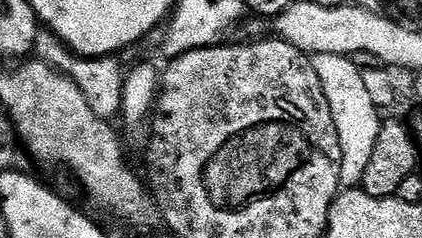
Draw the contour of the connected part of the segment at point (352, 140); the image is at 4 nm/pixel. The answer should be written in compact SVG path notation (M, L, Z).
M318 54L312 56L311 61L318 74L318 82L326 94L326 102L330 102L330 114L334 114L334 126L342 146L340 187L344 190L360 188L362 174L366 174L366 166L370 166L370 154L374 154L374 142L378 142L382 123L381 109L370 98L363 81L361 65L356 65L355 59L338 54Z

